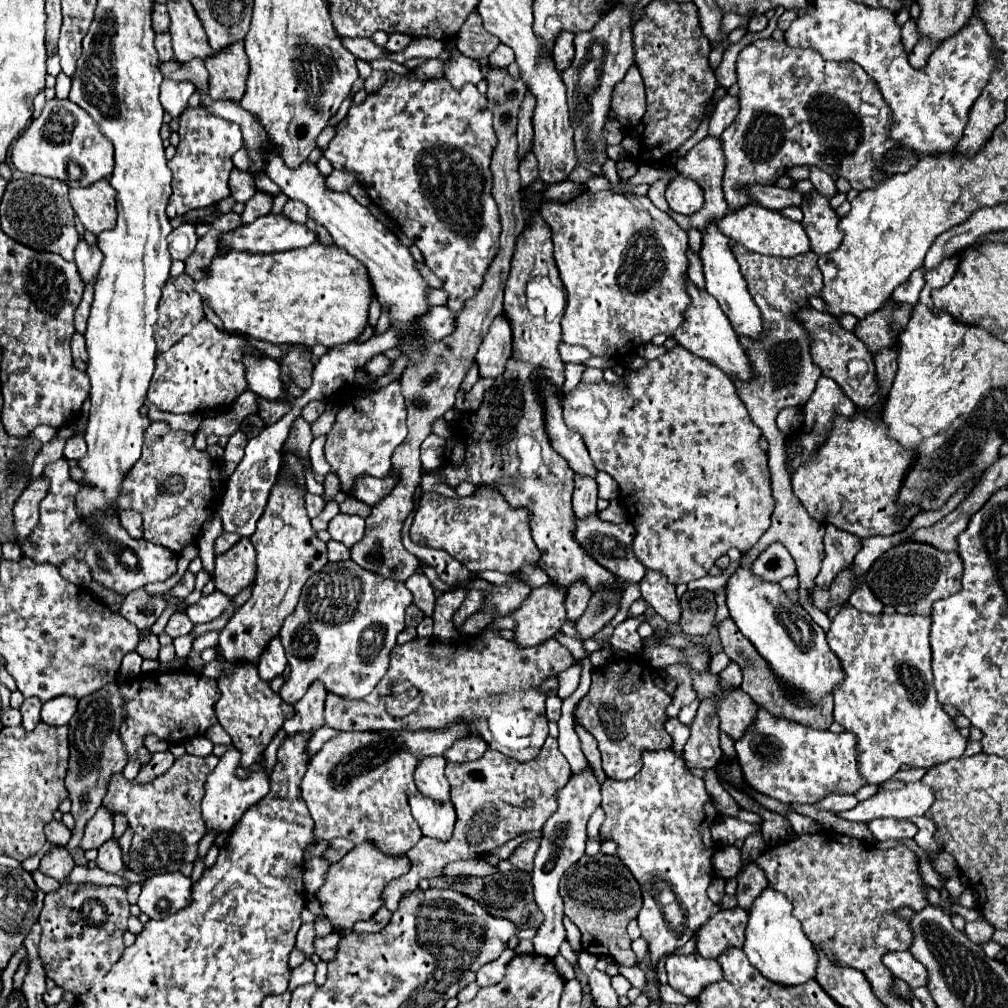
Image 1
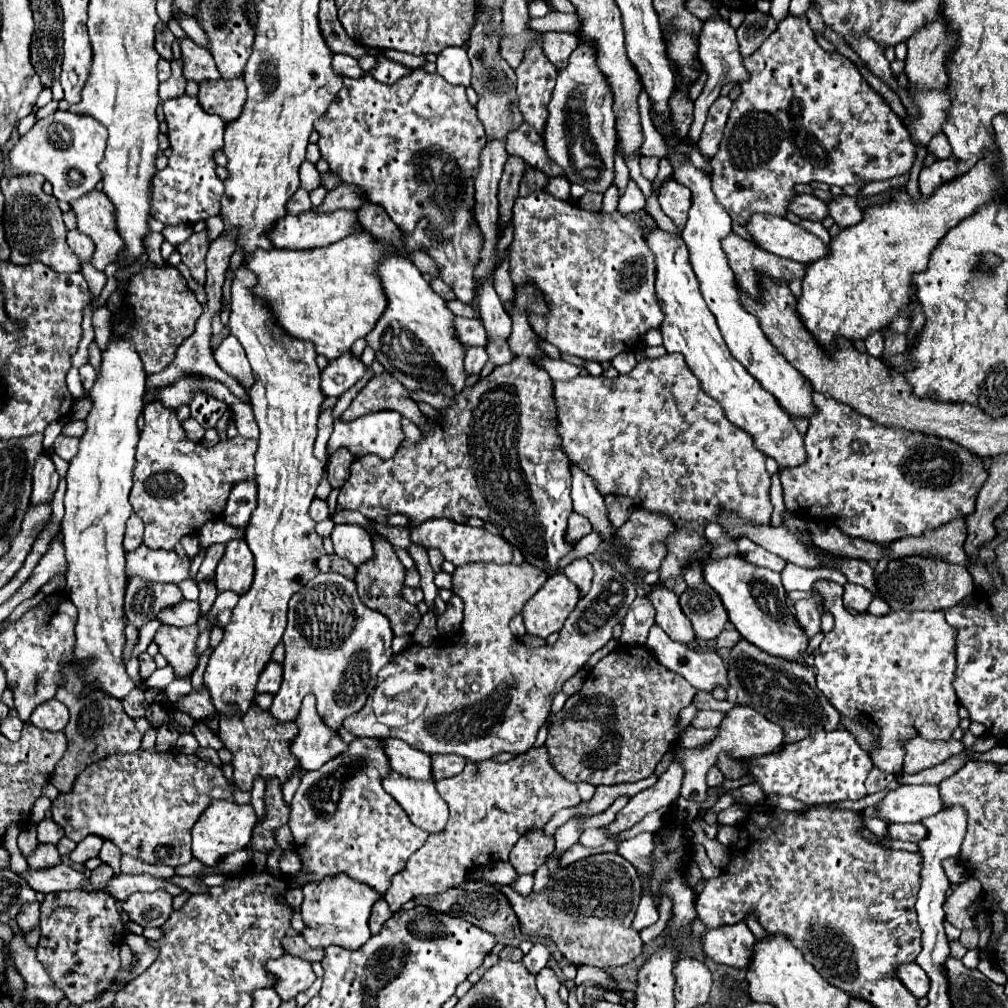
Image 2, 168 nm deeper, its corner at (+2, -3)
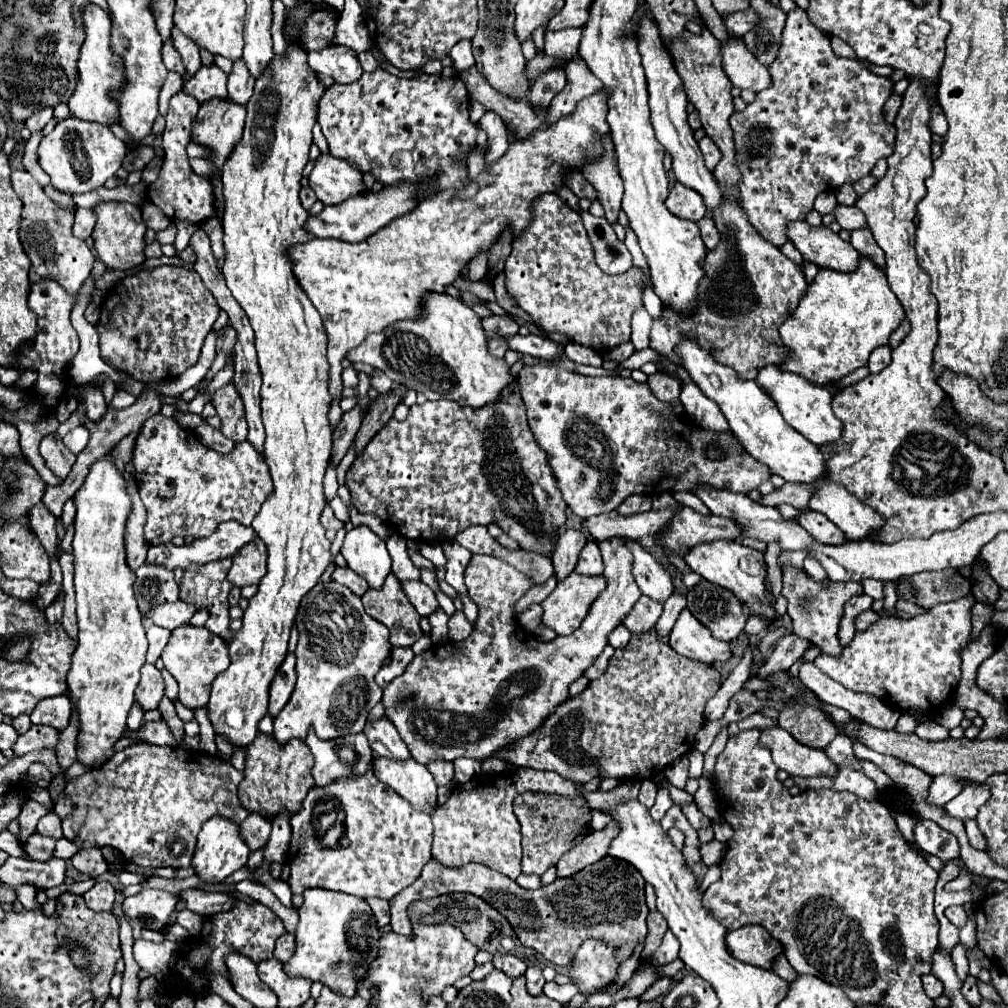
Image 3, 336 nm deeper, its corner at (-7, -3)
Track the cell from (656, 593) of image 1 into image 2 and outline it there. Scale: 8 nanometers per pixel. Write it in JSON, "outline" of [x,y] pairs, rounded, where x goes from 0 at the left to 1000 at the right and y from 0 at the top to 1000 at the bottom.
{"outline":[[[650,580],[646,590],[644,590],[648,602],[652,604],[652,620],[672,638],[688,638],[689,630],[688,630],[688,620],[684,618],[684,614],[680,612],[680,608],[674,602],[674,594],[668,586],[664,586],[658,580]]]}

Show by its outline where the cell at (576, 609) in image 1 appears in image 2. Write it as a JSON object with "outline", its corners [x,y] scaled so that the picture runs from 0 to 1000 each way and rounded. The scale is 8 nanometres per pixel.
{"outline":[[[582,553],[570,555],[568,559],[564,559],[561,563],[561,570],[576,584],[576,590],[584,588],[586,574],[588,574],[588,563],[586,563],[586,557]]]}

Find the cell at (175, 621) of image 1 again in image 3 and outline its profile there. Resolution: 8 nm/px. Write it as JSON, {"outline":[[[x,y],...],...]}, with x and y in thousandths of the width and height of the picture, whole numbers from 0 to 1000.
{"outline":[[[185,620],[171,626],[169,636],[161,646],[161,656],[163,656],[163,662],[177,676],[177,682],[179,682],[177,695],[183,701],[192,703],[192,701],[202,701],[206,697],[208,680],[214,674],[214,670],[224,666],[228,652],[226,652],[226,640],[216,630],[210,630],[204,622]]]}

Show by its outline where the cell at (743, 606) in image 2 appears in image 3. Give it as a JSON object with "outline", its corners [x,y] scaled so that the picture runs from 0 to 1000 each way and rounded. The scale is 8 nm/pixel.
{"outline":[[[706,537],[706,539],[696,539],[690,541],[681,553],[679,557],[685,561],[685,564],[692,570],[696,570],[698,574],[702,574],[704,578],[712,578],[718,584],[724,584],[736,600],[742,602],[742,606],[750,612],[754,612],[760,622],[766,622],[770,616],[770,604],[768,604],[768,590],[764,588],[760,574],[762,574],[762,563],[760,557],[752,553],[758,553],[758,549],[748,547],[744,543],[738,543],[736,539],[730,537]]]}

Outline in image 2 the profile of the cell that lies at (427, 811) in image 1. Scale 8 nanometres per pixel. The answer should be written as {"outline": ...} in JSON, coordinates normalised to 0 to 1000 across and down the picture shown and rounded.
{"outline":[[[386,767],[380,771],[380,783],[402,803],[410,818],[418,820],[424,826],[439,824],[445,813],[445,805],[443,805],[443,797],[438,793],[438,789],[432,783],[432,777],[422,777],[420,773],[402,773],[394,767]]]}

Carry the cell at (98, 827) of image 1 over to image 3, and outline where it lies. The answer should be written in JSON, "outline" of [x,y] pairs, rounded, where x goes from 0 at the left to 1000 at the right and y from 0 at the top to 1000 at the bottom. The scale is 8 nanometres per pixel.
{"outline":[[[91,840],[91,842],[79,842],[73,850],[71,850],[71,858],[85,868],[101,868],[107,864],[107,856],[101,850],[101,842],[99,840]]]}

